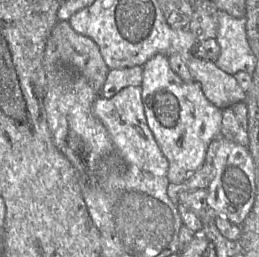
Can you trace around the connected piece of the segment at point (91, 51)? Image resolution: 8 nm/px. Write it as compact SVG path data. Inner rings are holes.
M59 20L52 29L51 41L60 62L84 77L99 94L110 69L97 44L91 38L76 32L68 21Z

